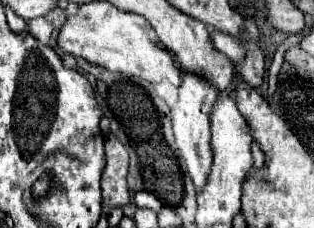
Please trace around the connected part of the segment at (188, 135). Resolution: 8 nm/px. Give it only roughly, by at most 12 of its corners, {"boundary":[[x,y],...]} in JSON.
{"boundary":[[186,73],[172,109],[176,145],[202,189],[218,89]]}

